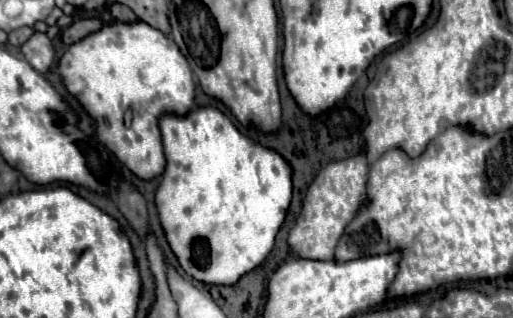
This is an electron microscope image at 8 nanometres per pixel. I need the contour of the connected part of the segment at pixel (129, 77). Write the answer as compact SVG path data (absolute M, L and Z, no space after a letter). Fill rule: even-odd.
M143 21L131 25L105 23L101 31L65 51L59 61L59 73L65 89L95 119L99 141L139 179L151 181L159 177L165 169L159 119L165 113L187 115L195 97L191 67L179 47L175 47L175 41ZM127 109L133 109L129 127L125 127Z

